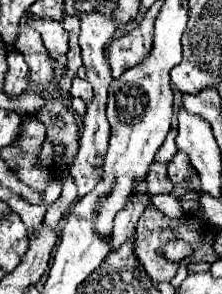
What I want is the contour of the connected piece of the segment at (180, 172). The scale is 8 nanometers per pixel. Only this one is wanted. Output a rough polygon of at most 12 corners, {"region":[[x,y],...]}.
{"region":[[177,152],[167,164],[167,176],[173,184],[191,180],[193,190],[201,192],[199,178],[187,160]]}

